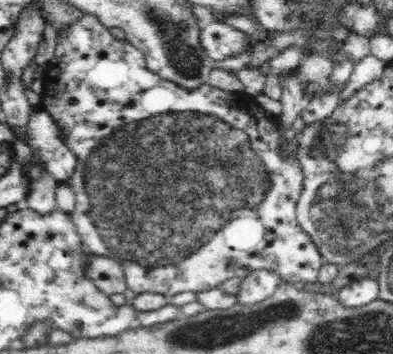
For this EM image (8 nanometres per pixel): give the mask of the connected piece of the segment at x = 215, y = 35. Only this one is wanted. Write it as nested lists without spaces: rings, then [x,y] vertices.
[[[219,20],[210,22],[201,30],[199,41],[205,53],[216,63],[229,56],[252,50],[255,44],[245,33]]]

